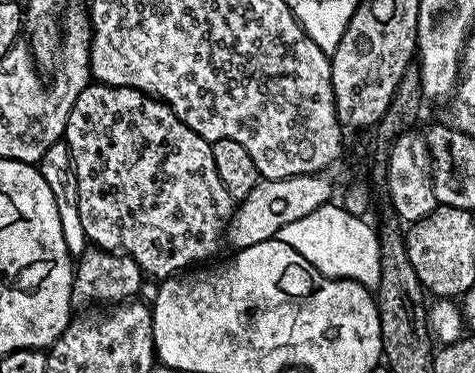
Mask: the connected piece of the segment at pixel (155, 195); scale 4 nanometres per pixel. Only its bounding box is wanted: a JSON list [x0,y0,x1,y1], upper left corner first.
[64,86,236,280]

